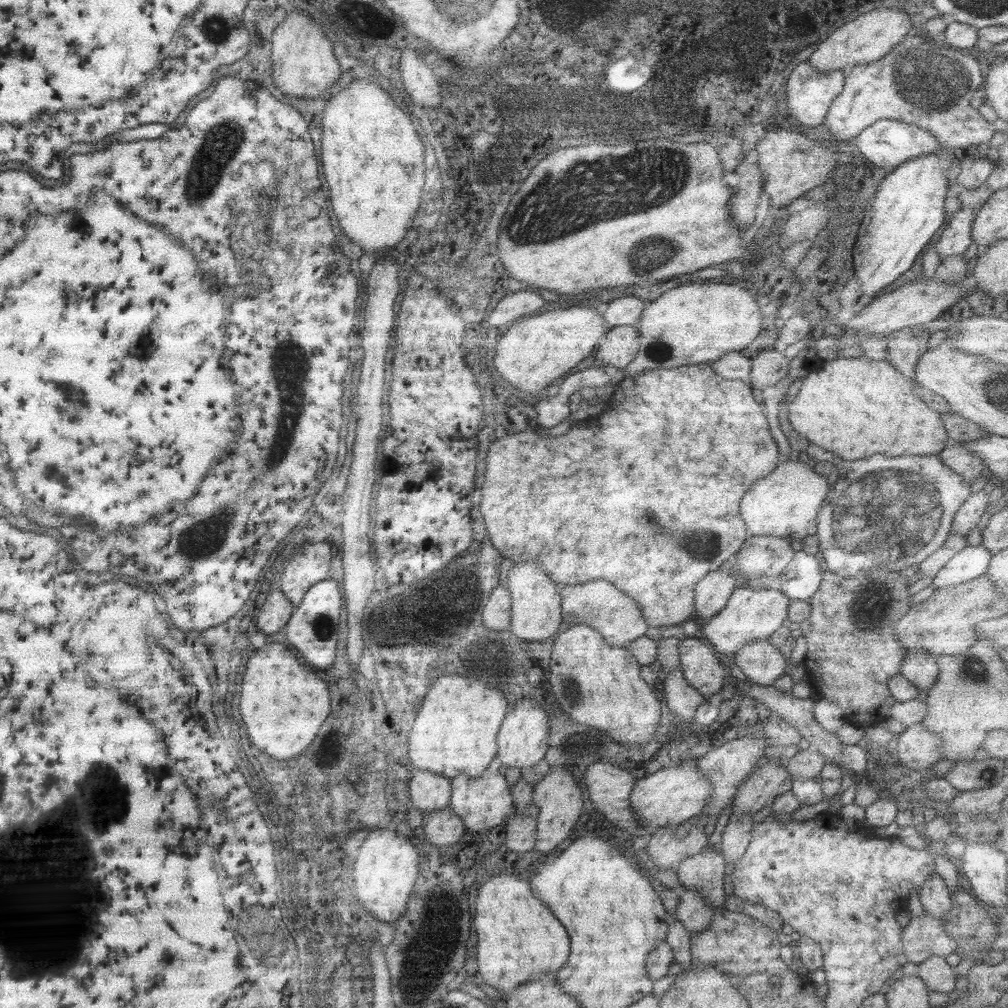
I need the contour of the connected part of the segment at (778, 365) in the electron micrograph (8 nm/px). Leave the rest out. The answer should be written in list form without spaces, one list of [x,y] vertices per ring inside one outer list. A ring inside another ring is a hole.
[[[780,344],[762,350],[750,360],[750,383],[753,388],[773,387],[788,374],[788,360],[783,356]]]

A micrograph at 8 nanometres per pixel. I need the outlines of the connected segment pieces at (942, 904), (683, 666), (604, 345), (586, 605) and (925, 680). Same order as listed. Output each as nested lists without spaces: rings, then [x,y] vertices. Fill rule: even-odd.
[[[935,872],[921,885],[918,899],[925,915],[937,920],[941,920],[941,917],[951,909],[947,886]]]
[[[698,635],[693,637],[680,638],[678,644],[678,668],[684,681],[691,688],[694,688],[704,699],[713,696],[715,692],[720,692],[726,676],[728,675],[727,666],[723,666],[715,658],[715,651],[710,645]]]
[[[627,325],[611,327],[603,334],[596,348],[593,354],[594,366],[601,363],[605,367],[609,366],[621,371],[636,356],[638,332],[635,327]]]
[[[593,580],[579,586],[565,586],[560,596],[560,621],[567,624],[584,624],[601,635],[609,646],[626,647],[632,640],[644,636],[648,626],[639,612],[639,607],[629,598],[625,598],[617,588],[609,582]]]
[[[916,650],[915,653],[905,653],[898,672],[918,691],[927,690],[935,682],[937,673],[934,656],[920,650]]]

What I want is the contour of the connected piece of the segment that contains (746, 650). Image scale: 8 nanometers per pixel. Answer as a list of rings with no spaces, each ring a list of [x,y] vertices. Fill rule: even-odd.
[[[769,638],[744,644],[730,661],[741,670],[747,681],[759,686],[772,685],[785,674],[785,658],[779,647],[771,645]]]

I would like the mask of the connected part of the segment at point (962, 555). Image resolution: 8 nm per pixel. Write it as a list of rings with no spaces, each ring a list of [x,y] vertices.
[[[965,545],[932,576],[930,585],[937,590],[973,580],[986,572],[990,558],[983,545]]]

